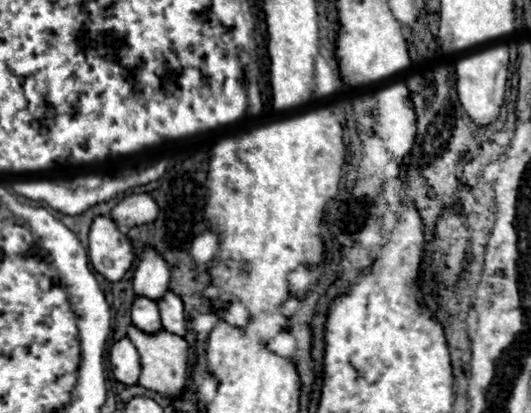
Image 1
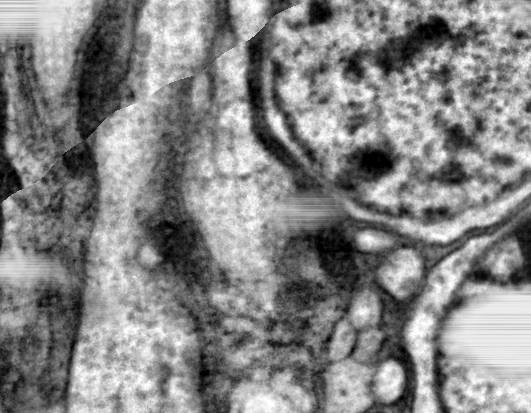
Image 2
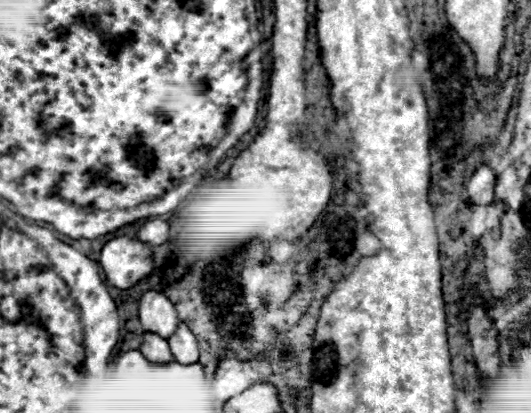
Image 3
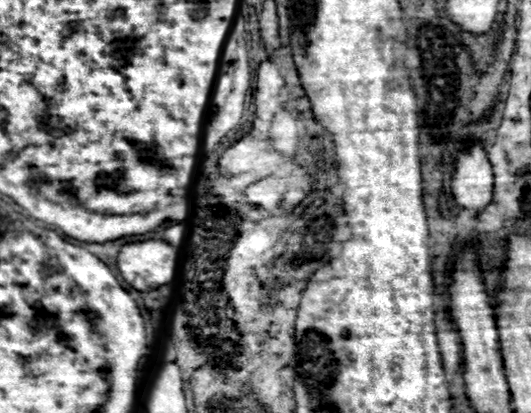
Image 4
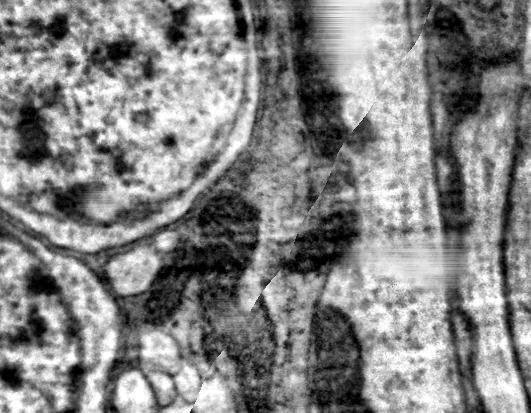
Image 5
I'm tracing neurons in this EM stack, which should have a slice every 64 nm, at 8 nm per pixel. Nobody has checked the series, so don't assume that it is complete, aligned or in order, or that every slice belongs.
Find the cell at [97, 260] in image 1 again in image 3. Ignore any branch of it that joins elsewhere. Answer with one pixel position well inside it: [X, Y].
[126, 262]

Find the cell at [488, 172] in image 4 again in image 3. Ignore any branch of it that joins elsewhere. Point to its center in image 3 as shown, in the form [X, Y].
[481, 189]

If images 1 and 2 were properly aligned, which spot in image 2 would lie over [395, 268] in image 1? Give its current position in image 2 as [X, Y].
[122, 288]

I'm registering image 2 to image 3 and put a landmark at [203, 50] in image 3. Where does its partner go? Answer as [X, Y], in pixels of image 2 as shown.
[316, 58]

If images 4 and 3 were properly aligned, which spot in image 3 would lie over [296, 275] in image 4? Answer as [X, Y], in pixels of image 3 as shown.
[316, 280]

